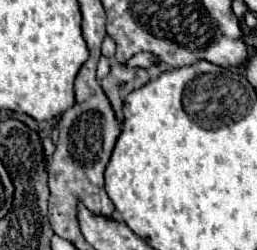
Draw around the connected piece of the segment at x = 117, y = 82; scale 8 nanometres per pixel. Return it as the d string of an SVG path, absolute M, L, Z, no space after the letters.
M113 63L109 75L105 79L101 79L101 87L103 87L105 95L109 97L111 107L115 111L115 117L119 119L119 123L123 121L121 107L123 107L125 97L131 91L143 87L147 81L149 81L149 75L147 75L145 69L141 69L141 67L127 67L123 63Z

